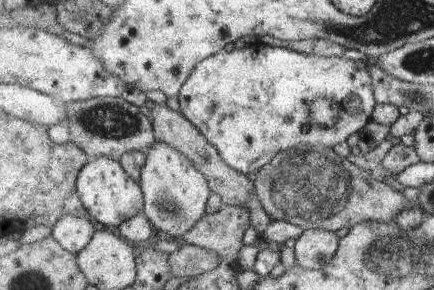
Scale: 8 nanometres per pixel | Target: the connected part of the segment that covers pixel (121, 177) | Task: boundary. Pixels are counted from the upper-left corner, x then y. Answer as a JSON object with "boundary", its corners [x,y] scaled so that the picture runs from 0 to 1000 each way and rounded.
{"boundary":[[[226,538],[189,583],[177,621],[177,666],[198,714],[203,745],[247,783],[281,779],[334,721],[334,669],[281,569],[260,545]]]}

